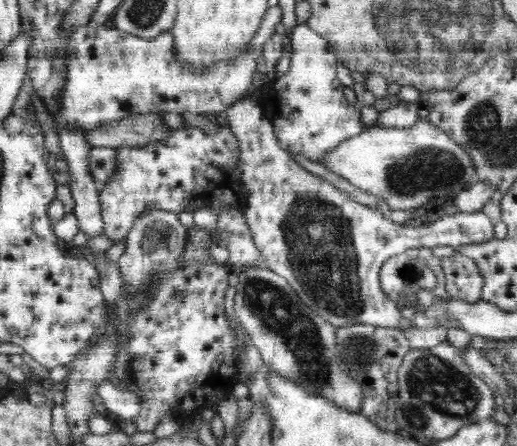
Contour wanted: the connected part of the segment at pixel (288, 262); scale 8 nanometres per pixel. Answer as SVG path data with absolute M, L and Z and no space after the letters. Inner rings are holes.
M254 90L238 99L236 103L232 103L224 112L238 142L240 152L238 168L242 172L242 183L250 194L244 213L255 246L261 251L261 255L266 257L269 269L284 277L299 295L300 300L335 328L357 323L399 330L414 328L412 316L400 310L397 303L391 301L381 289L379 275L382 264L390 257L406 252L407 249L421 247L431 249L437 245L485 244L495 237L494 225L482 210L473 213L445 214L432 223L408 227L386 219L379 208L371 209L362 203L352 201L347 193L336 189L328 181L312 175L297 165L289 153L280 149L274 128L265 116L264 104Z

